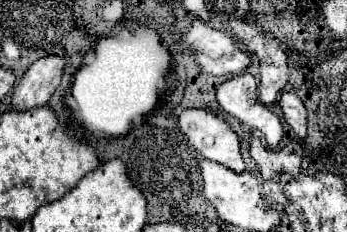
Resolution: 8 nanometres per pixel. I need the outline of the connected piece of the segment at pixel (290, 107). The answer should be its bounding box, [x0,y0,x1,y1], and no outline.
[279,92,307,138]

